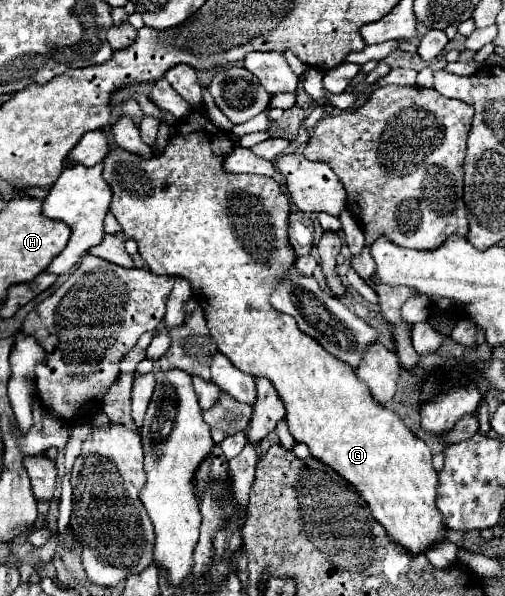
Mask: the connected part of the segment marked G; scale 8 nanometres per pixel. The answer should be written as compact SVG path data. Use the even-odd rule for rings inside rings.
M194 109L186 119L182 119L176 127L174 127L174 135L166 147L166 151L162 155L152 155L150 159L140 159L138 155L134 153L128 153L120 147L112 149L102 165L104 165L104 179L110 183L112 187L112 203L110 203L110 213L116 217L116 221L122 225L122 231L126 237L130 239L136 239L138 241L138 251L140 251L140 257L148 263L150 271L156 273L156 275L176 275L176 277L186 277L190 279L192 283L192 291L194 291L194 297L198 299L198 303L202 305L204 313L206 313L206 321L208 321L208 329L210 329L210 335L214 337L218 349L222 355L226 355L240 371L252 375L252 377L266 377L272 381L272 385L276 387L276 391L280 393L282 401L284 401L284 407L286 407L286 423L290 427L290 433L292 437L298 441L298 443L306 443L312 457L316 457L318 461L322 461L324 465L328 465L330 469L334 469L340 477L344 477L346 481L350 481L350 485L354 485L354 489L358 489L358 493L364 497L364 501L368 503L370 511L372 511L372 517L384 525L386 533L390 535L390 539L398 541L402 547L406 547L412 555L418 555L418 553L424 553L430 545L434 545L436 541L444 539L444 533L446 533L446 527L442 523L442 517L440 517L440 511L436 509L436 489L438 489L438 473L434 471L432 467L432 453L428 449L428 445L416 437L406 425L404 421L400 419L400 415L396 411L390 411L386 407L382 407L378 401L374 401L370 389L356 377L354 369L350 369L350 365L346 365L344 361L340 359L334 359L334 355L330 355L326 349L322 349L322 345L318 341L314 341L312 337L304 335L296 321L290 317L290 315L284 315L280 311L276 311L272 305L270 305L270 295L272 295L272 289L274 285L278 283L278 279L282 279L282 275L290 269L290 263L294 259L294 249L288 241L288 213L290 213L290 201L288 197L280 191L278 183L272 179L272 177L250 177L250 175L228 175L224 169L222 169L222 161L224 157L232 151L232 145L230 141L226 139L226 133L220 131L218 127L214 127L210 123L210 119L204 115L204 109Z

